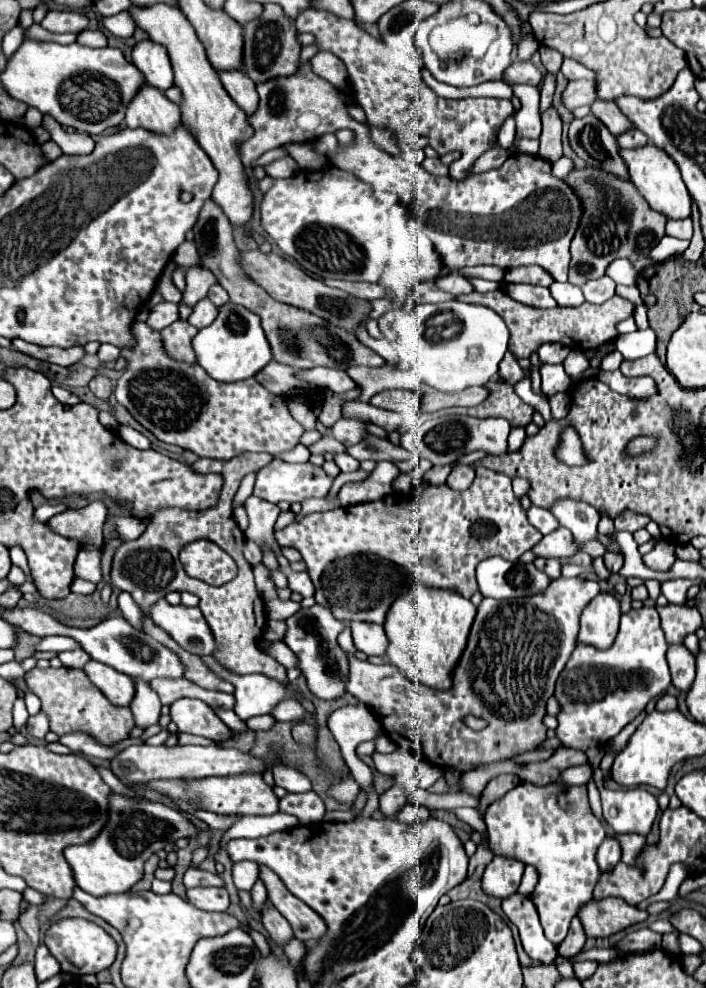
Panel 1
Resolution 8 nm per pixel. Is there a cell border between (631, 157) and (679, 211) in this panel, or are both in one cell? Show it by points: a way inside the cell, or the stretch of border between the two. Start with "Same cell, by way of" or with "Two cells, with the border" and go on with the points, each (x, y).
Same cell, by way of (657, 174)

